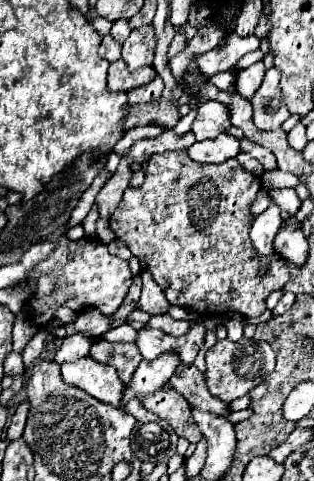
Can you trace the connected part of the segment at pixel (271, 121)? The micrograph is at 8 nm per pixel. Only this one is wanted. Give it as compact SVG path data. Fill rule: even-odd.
M270 68L260 84L260 88L256 90L256 94L252 96L252 108L254 108L254 124L260 130L278 130L284 120L290 116L288 108L282 104L274 104L280 98L280 70L278 68Z

